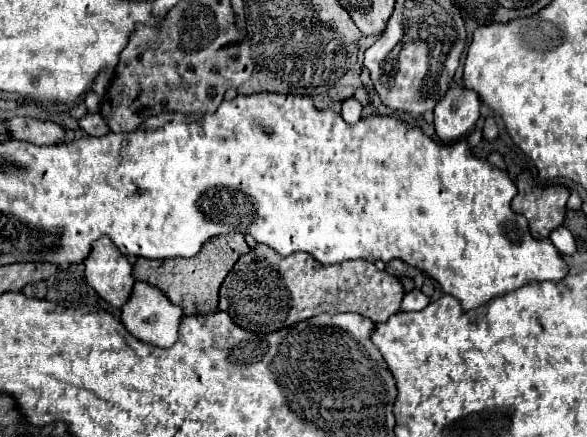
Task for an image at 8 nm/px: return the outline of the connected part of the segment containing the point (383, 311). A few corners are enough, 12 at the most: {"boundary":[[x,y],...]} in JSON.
{"boundary":[[257,244],[219,292],[255,334],[321,312],[385,322],[403,286],[367,260],[325,266]]}

